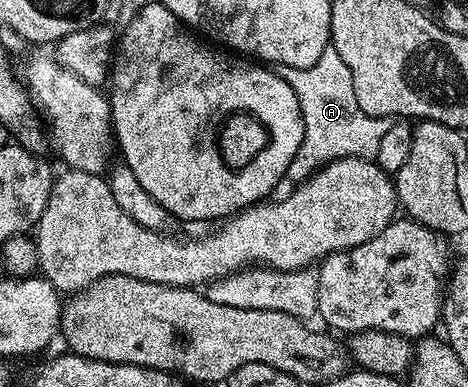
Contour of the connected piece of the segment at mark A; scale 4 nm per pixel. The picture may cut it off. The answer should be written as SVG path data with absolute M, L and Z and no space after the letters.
M333 46L320 54L320 62L307 68L282 68L280 74L288 86L292 86L300 102L300 114L304 118L302 145L290 163L288 176L291 181L307 180L329 160L339 160L345 156L376 156L391 121L385 116L369 116L360 110L360 102L356 102L352 86L352 70L344 66L344 58L336 54Z

